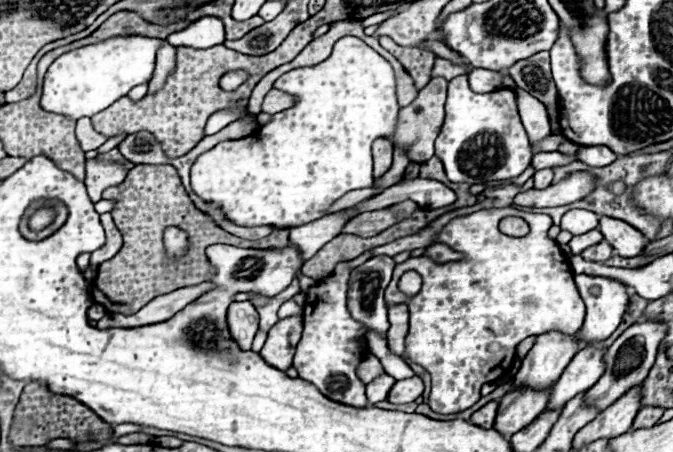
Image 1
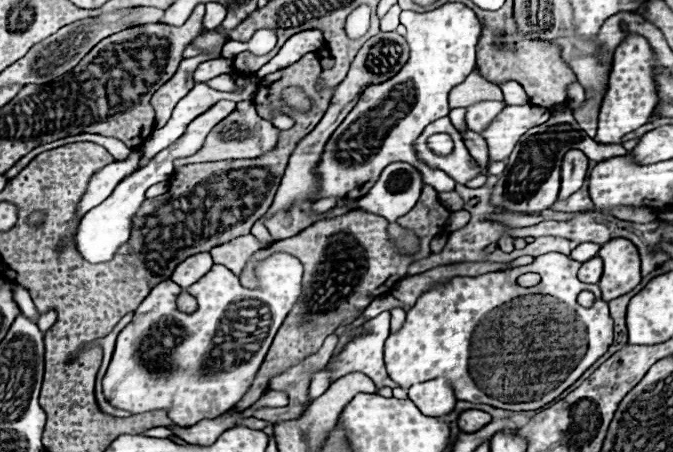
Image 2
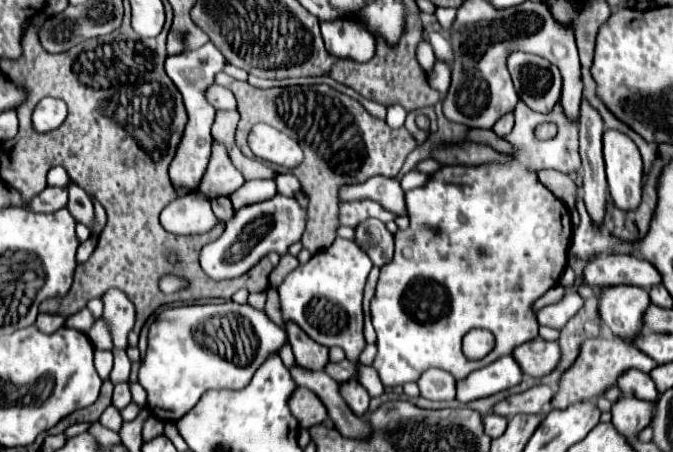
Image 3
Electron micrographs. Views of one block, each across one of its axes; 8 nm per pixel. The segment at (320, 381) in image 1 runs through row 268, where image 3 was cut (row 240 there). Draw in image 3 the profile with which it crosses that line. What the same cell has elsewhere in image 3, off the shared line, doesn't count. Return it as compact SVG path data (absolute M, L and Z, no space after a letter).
M336 238L332 246L316 252L304 266L292 270L278 286L284 320L294 320L322 346L340 346L350 362L358 362L364 350L362 300L372 262L352 240Z

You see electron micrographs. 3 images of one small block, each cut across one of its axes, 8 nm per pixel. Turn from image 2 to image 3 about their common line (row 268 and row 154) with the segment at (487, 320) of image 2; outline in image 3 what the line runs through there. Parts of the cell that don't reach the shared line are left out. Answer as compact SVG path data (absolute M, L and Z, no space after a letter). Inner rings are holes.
M518 102L516 104L516 124L512 128L512 132L508 136L504 136L506 142L510 142L514 146L514 154L510 156L508 162L486 162L486 164L478 164L478 166L470 166L470 168L464 168L464 166L440 166L440 170L436 170L434 174L430 174L428 182L422 186L422 188L414 188L410 192L406 192L406 210L408 210L408 218L410 218L410 226L406 230L398 230L394 234L394 258L392 262L388 262L386 266L380 268L380 280L378 280L378 288L376 288L376 296L372 298L372 324L374 324L374 330L378 334L378 356L374 360L374 368L378 370L380 374L380 380L384 386L402 386L404 382L416 382L420 378L420 374L428 368L442 368L442 370L448 370L456 380L462 380L466 378L470 372L478 370L478 368L484 368L488 366L490 362L502 358L502 356L508 356L512 354L512 350L532 338L538 336L538 322L536 322L536 314L534 314L534 302L544 296L550 288L554 288L558 284L558 278L560 274L564 272L566 268L566 262L568 262L568 246L570 246L570 240L572 240L572 222L570 222L570 214L568 214L568 208L538 180L538 170L540 168L554 168L558 172L566 172L566 174L572 174L572 172L578 172L580 170L580 156L578 156L578 124L572 122L562 104L558 102L552 112L546 112L546 114L540 114L532 108L528 108L524 102ZM540 122L556 122L558 126L558 134L552 138L552 140L544 140L544 142L538 142L534 138L534 128L536 124ZM472 328L484 328L484 330L490 330L492 334L496 334L496 346L494 350L482 358L482 360L468 360L464 354L462 354L462 336L472 330Z

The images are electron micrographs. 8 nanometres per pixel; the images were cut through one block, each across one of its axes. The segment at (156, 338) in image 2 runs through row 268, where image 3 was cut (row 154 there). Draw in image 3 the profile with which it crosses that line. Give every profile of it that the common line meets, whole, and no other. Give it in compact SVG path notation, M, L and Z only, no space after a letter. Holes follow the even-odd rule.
M260 122L252 126L248 144L258 158L280 164L284 168L296 168L302 162L302 150L298 142L268 124ZM212 142L212 154L208 168L198 184L198 192L206 194L208 198L230 196L244 184L244 176L234 168L228 150L222 142Z

